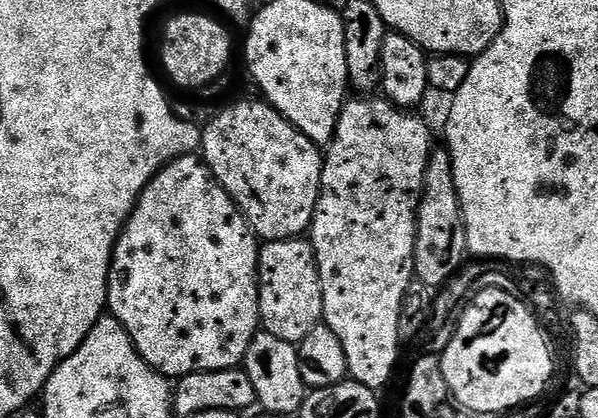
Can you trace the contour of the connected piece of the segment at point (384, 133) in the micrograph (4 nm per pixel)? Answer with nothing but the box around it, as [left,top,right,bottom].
[310,96,434,392]

